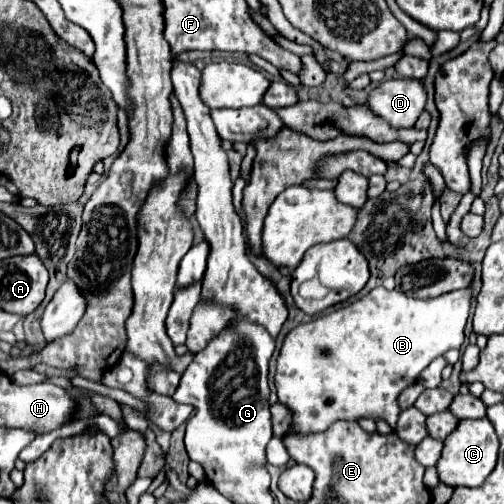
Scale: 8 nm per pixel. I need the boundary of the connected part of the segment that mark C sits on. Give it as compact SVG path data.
M488 418L482 420L460 420L456 430L444 440L442 458L436 464L440 482L456 488L456 486L480 486L488 474L496 466L498 456L498 436Z

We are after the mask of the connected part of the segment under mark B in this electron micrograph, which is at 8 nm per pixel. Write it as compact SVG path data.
M381 285L346 308L338 308L312 322L296 326L282 344L274 378L278 400L294 412L294 426L290 432L322 432L334 420L358 420L362 416L374 420L384 418L394 428L400 414L396 402L398 394L414 384L418 374L434 358L452 348L460 348L471 298L472 290L469 287L442 294L438 298L412 300L398 290L388 292Z

